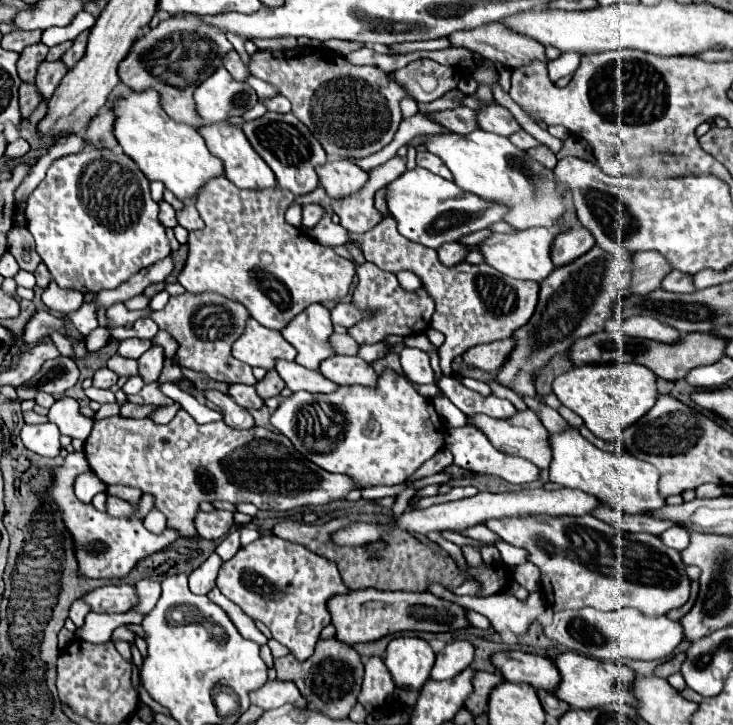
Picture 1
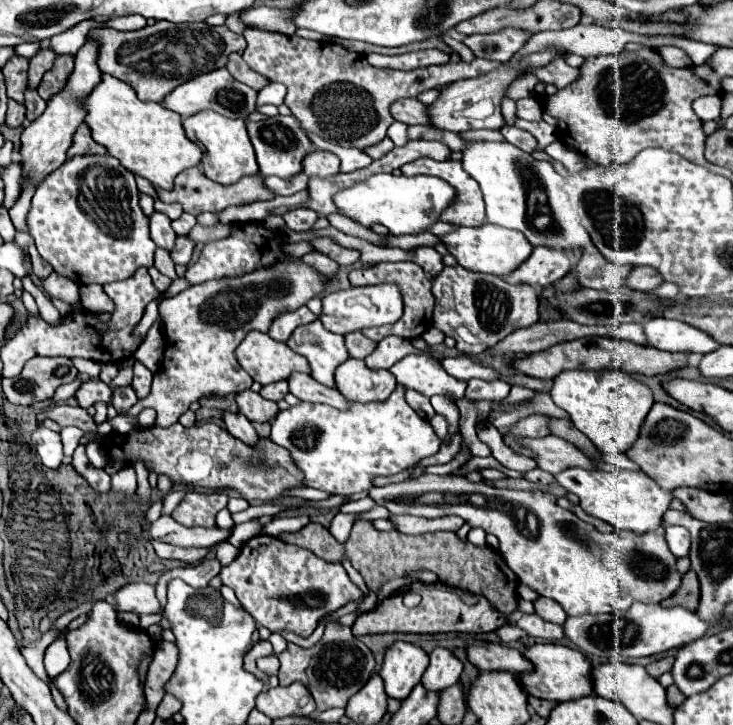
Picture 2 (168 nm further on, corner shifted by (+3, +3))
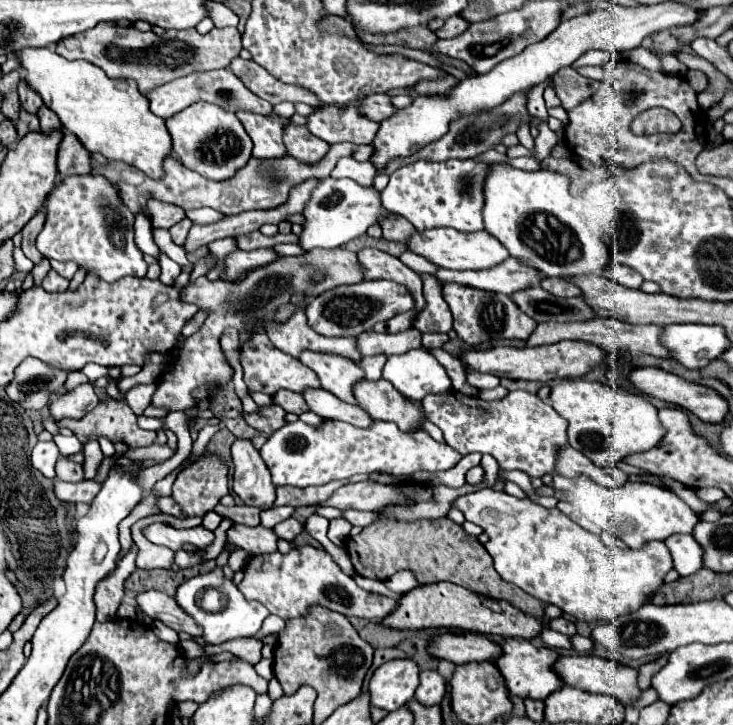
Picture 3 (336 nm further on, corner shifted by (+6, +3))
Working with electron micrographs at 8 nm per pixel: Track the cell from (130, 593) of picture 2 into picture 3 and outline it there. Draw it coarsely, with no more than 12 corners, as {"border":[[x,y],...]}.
{"border":[[144,591],[136,605],[144,615],[178,633],[200,635],[166,593]]}

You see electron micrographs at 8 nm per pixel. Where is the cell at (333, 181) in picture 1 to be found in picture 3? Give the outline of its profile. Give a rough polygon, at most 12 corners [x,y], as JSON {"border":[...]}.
{"border":[[286,125],[288,155],[320,163],[330,145],[304,125]]}

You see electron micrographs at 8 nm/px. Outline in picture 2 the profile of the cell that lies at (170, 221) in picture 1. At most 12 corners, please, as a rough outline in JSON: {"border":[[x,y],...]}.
{"border":[[163,213],[149,217],[155,245],[171,253],[175,231]]}

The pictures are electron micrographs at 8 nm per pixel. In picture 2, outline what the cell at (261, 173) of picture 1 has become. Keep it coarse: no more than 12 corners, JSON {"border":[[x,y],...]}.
{"border":[[215,111],[183,119],[211,181],[259,173],[243,119]]}

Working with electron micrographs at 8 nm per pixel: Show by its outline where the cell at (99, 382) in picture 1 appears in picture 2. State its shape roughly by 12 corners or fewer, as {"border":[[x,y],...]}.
{"border":[[89,379],[77,389],[79,407],[111,399],[109,385]]}

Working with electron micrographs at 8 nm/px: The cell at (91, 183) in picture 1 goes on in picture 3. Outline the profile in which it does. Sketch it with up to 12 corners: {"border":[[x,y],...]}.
{"border":[[104,175],[64,177],[36,249],[114,283],[144,277],[134,215]]}

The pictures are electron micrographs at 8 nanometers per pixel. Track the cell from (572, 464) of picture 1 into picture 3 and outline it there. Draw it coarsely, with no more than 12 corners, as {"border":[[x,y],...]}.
{"border":[[578,475],[574,507],[596,529],[642,547],[692,533],[698,517],[676,493]]}

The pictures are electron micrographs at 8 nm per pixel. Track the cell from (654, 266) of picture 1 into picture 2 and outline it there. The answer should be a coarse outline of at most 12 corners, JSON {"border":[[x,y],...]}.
{"border":[[585,251],[569,273],[581,287],[613,291],[631,267]]}

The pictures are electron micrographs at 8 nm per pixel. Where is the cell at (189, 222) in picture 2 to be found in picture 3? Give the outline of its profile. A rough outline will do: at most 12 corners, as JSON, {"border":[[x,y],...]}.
{"border":[[184,217],[170,227],[172,241],[182,245],[192,221]]}

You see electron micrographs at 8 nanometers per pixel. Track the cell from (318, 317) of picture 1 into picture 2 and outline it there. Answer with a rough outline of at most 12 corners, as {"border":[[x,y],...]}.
{"border":[[321,321],[301,325],[287,341],[307,357],[311,377],[335,387],[349,359],[343,335]]}

